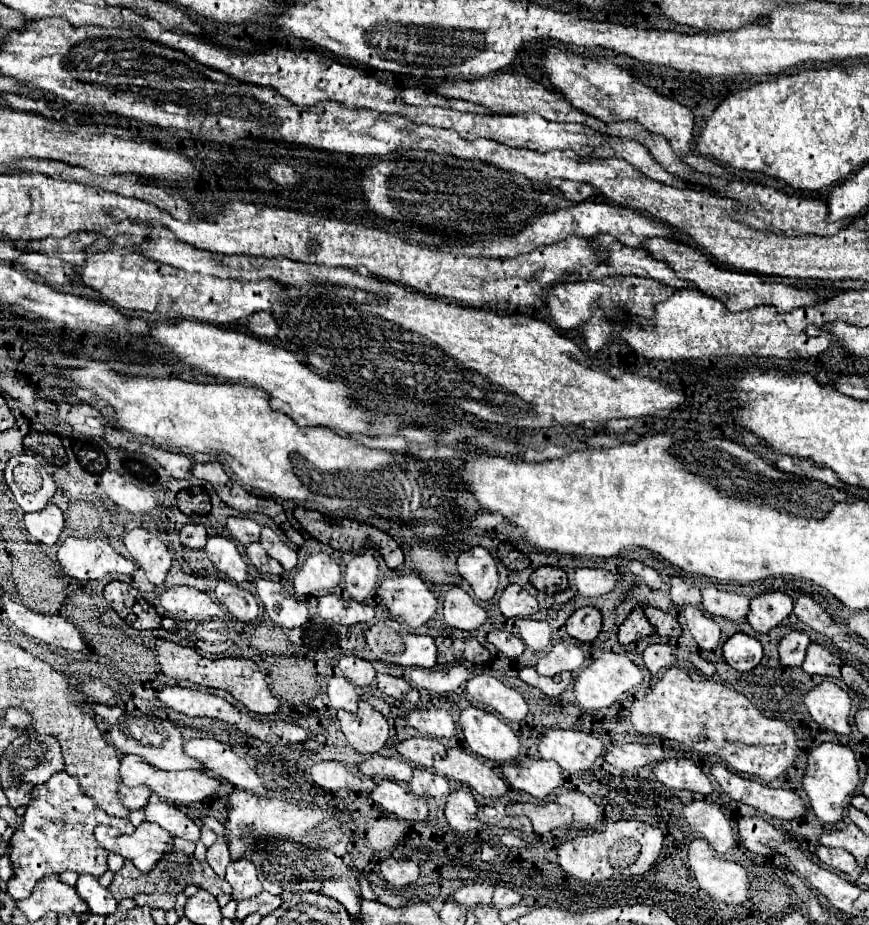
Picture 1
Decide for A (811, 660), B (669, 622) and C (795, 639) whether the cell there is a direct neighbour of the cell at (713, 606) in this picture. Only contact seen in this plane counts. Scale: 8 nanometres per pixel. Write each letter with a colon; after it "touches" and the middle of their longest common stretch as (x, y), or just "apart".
A: apart
B: apart
C: apart

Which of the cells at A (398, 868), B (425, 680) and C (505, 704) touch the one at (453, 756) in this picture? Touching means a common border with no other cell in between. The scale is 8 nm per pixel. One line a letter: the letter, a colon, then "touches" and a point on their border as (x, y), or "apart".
A: apart
B: apart
C: apart

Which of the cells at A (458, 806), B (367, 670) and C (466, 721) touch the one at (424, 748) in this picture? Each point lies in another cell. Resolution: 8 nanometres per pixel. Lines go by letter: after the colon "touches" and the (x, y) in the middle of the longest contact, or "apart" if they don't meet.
A: apart
B: apart
C: apart

